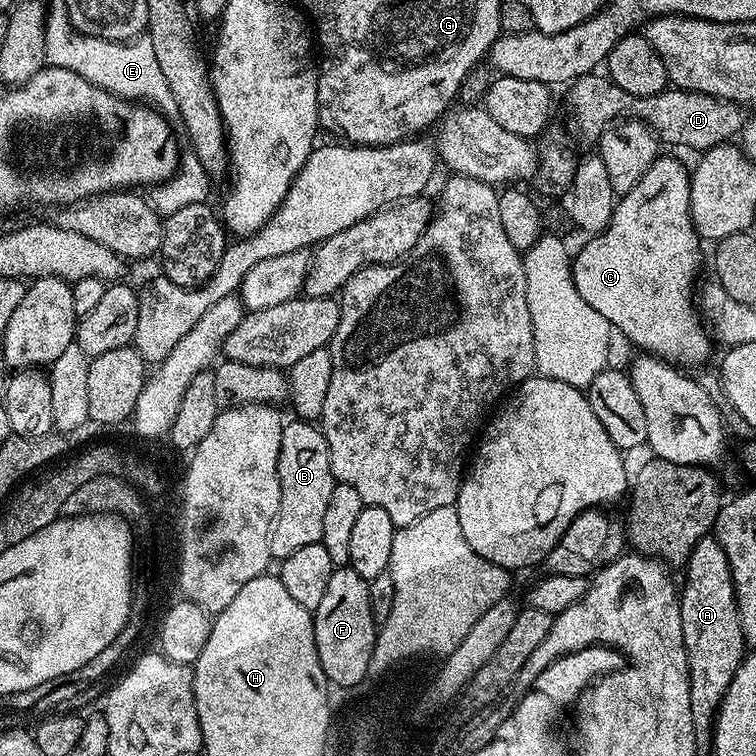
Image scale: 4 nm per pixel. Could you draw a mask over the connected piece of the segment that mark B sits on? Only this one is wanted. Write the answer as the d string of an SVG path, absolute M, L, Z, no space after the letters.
M285 423L278 454L280 509L276 511L272 532L268 535L270 554L276 562L285 560L287 556L294 554L294 550L302 550L302 546L320 543L326 506L330 506L330 494L334 494L336 485L324 433L315 423L295 423Z

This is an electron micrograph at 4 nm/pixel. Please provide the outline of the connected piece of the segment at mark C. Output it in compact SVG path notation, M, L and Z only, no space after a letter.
M657 155L656 161L646 170L646 174L642 174L642 178L638 178L638 182L630 191L623 193L616 201L616 207L612 209L612 220L604 228L603 232L595 233L580 248L580 253L572 256L572 281L578 290L578 294L586 302L590 302L590 306L594 306L594 310L598 310L598 314L602 314L602 318L606 318L613 326L617 333L620 332L632 344L640 347L641 353L649 356L658 356L661 360L668 361L673 366L685 366L684 364L704 364L708 360L708 355L714 349L714 341L698 311L697 305L694 303L694 288L692 292L692 282L696 278L696 271L700 268L700 256L696 251L702 245L701 237L696 234L696 227L692 225L692 215L690 214L690 172L686 167L683 168L678 161L672 156Z

